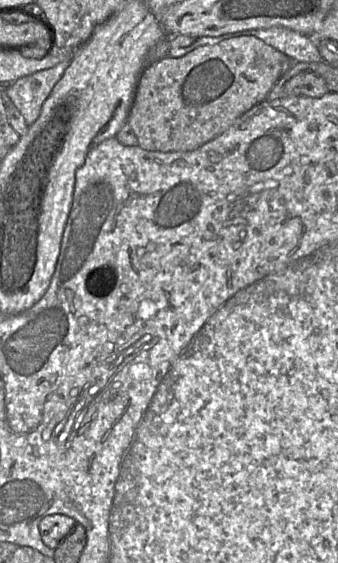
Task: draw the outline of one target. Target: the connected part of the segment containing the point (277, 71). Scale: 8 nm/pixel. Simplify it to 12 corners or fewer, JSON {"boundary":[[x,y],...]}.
{"boundary":[[233,35],[146,65],[127,122],[191,151],[263,101],[294,62]]}

